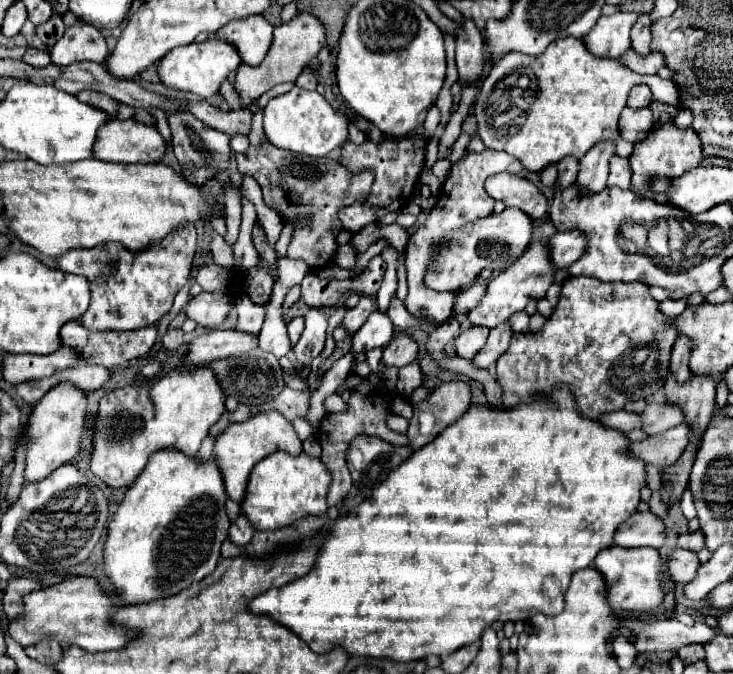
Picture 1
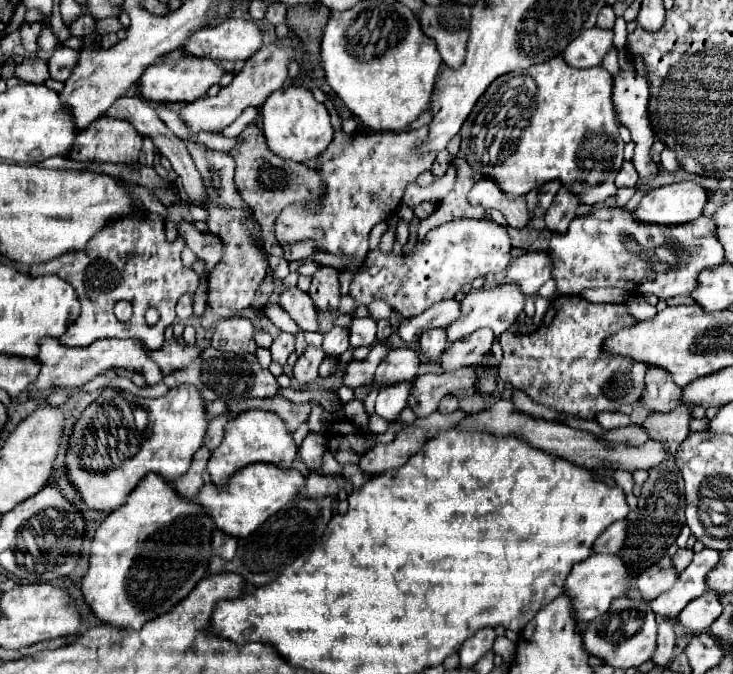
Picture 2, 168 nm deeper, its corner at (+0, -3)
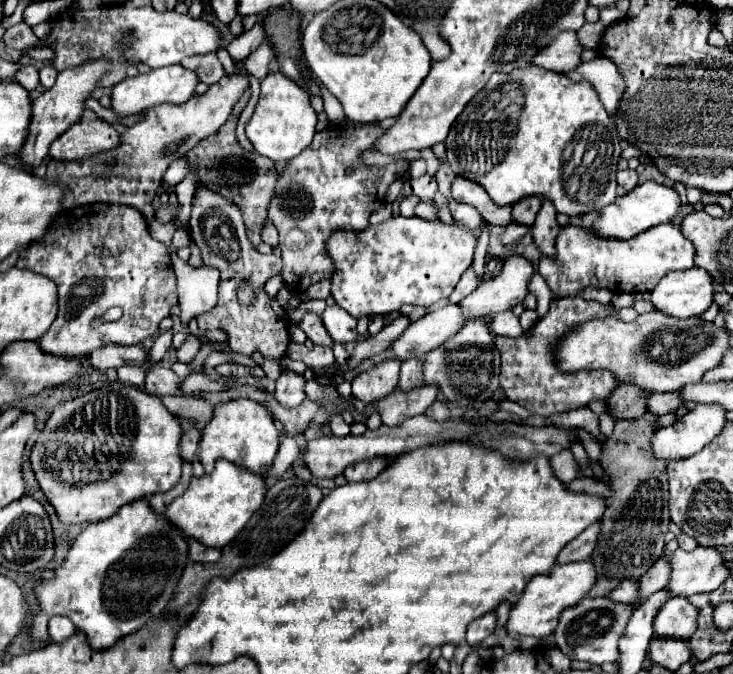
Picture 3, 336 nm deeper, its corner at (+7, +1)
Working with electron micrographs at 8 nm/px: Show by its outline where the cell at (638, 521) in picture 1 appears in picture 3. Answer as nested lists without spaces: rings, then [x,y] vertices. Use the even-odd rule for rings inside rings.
[[[601,522],[591,524],[583,534],[579,534],[575,540],[571,540],[571,544],[567,544],[567,546],[563,548],[563,552],[559,552],[557,564],[589,560],[591,554],[593,554],[593,550],[595,550],[599,532],[601,532]]]

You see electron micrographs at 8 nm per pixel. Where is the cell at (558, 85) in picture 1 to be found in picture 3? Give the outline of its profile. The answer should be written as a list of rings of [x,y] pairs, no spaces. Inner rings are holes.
[[[539,66],[515,68],[511,74],[493,74],[485,88],[459,114],[445,140],[447,162],[457,176],[465,176],[485,186],[495,204],[515,204],[517,200],[539,194],[549,198],[557,212],[567,216],[601,210],[615,200],[615,172],[621,156],[621,138],[615,122],[603,108],[589,82],[573,82],[565,74]]]

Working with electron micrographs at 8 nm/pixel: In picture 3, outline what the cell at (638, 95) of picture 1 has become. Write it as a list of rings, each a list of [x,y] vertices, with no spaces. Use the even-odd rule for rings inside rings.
[[[599,56],[591,62],[579,64],[579,68],[571,70],[567,76],[575,82],[587,80],[597,90],[609,116],[617,114],[617,108],[625,92],[625,80],[623,76],[619,76],[619,70],[611,60],[605,60],[605,56]]]

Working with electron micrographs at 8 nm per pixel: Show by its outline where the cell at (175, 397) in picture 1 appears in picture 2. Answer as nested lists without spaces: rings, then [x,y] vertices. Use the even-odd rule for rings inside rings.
[[[190,384],[176,386],[156,400],[128,396],[124,392],[116,392],[116,396],[104,400],[100,394],[74,422],[64,472],[90,510],[114,512],[126,504],[128,494],[146,474],[158,474],[170,484],[184,476],[194,452],[202,446],[206,426],[204,400]],[[136,408],[146,412],[134,412]]]

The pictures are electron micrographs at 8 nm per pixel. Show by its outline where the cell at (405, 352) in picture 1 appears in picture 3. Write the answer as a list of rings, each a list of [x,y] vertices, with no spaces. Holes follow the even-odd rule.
[[[383,360],[377,366],[369,368],[367,372],[353,378],[353,396],[357,396],[361,402],[371,404],[375,400],[381,400],[383,396],[397,390],[399,384],[399,360]]]

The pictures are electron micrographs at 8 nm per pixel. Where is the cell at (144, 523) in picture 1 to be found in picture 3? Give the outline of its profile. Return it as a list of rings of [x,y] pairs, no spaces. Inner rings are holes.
[[[147,498],[135,500],[119,508],[115,516],[87,524],[71,544],[65,562],[55,570],[55,578],[37,584],[37,598],[41,602],[41,612],[33,618],[31,626],[33,638],[45,642],[49,638],[47,622],[55,614],[61,614],[67,616],[77,630],[87,634],[91,648],[95,650],[109,648],[119,638],[137,632],[141,626],[157,618],[167,608],[187,562],[189,562],[187,536],[183,536],[183,532],[173,522],[161,518],[149,506]]]

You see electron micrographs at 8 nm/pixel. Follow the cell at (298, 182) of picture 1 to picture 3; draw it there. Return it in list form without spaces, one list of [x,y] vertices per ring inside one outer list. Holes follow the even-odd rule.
[[[247,90],[235,104],[229,120],[213,136],[201,140],[195,148],[191,148],[187,152],[187,158],[189,158],[191,166],[199,166],[199,174],[197,174],[199,184],[205,184],[205,186],[213,188],[215,192],[227,196],[229,200],[237,202],[237,206],[243,212],[245,226],[247,226],[247,238],[249,238],[249,242],[253,242],[253,246],[259,246],[263,242],[261,232],[263,232],[269,204],[275,194],[279,172],[277,172],[273,160],[267,160],[265,156],[259,156],[255,152],[245,152],[245,148],[241,148],[241,144],[237,142],[235,126],[237,126],[239,114],[245,108],[249,96],[251,96],[251,92]]]

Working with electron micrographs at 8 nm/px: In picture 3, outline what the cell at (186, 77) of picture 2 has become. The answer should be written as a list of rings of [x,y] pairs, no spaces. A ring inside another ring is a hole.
[[[173,64],[173,66],[165,66],[165,68],[157,68],[157,70],[149,70],[145,74],[137,74],[133,78],[125,78],[119,84],[113,86],[113,110],[121,116],[125,114],[133,114],[133,112],[143,112],[149,110],[157,104],[163,102],[171,102],[171,104],[183,104],[187,98],[191,98],[195,94],[195,88],[199,84],[199,76],[181,66],[181,64]]]

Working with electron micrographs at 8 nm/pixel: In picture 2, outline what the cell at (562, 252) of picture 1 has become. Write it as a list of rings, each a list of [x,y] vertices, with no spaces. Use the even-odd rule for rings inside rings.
[[[546,252],[522,254],[510,264],[504,280],[498,286],[516,284],[524,296],[536,296],[538,288],[552,278],[552,260],[548,258],[550,256]]]

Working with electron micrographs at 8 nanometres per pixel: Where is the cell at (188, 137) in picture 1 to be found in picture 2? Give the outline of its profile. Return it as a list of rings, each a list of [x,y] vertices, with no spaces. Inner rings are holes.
[[[192,140],[186,142],[186,148],[190,150],[196,170],[200,172],[202,182],[206,186],[208,198],[202,206],[208,210],[208,218],[206,218],[208,232],[218,236],[220,242],[224,244],[224,254],[208,276],[208,302],[206,302],[204,316],[200,318],[200,326],[204,330],[210,330],[222,318],[242,316],[252,320],[256,330],[268,332],[272,338],[276,338],[282,330],[272,324],[272,320],[264,314],[264,306],[260,306],[256,300],[258,288],[268,276],[268,258],[260,252],[260,248],[254,242],[254,236],[250,234],[250,228],[246,228],[244,224],[244,220],[250,218],[252,210],[248,204],[244,204],[242,196],[234,186],[234,160],[226,152],[204,150]]]

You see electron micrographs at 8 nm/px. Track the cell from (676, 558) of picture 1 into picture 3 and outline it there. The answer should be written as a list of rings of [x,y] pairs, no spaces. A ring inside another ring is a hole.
[[[623,580],[609,596],[613,596],[613,600],[619,602],[635,602],[639,600],[639,582],[637,580]]]

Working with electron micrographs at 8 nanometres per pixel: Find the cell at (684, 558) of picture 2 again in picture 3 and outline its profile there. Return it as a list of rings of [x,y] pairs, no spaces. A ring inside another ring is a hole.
[[[665,552],[663,558],[659,558],[649,570],[647,574],[643,574],[643,578],[639,578],[641,582],[641,598],[633,604],[641,604],[647,596],[651,596],[653,592],[657,590],[663,590],[667,584],[669,584],[669,578],[671,578],[671,562],[669,562],[669,554]]]

